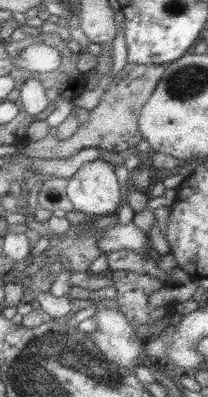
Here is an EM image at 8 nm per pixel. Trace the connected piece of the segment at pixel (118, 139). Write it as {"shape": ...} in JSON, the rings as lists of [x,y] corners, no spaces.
{"shape":[[[127,62],[116,73],[116,76],[100,97],[99,103],[89,111],[87,121],[79,125],[70,137],[59,140],[56,136],[48,134],[42,140],[36,142],[25,141],[23,149],[20,151],[22,156],[31,159],[46,159],[48,157],[65,159],[74,156],[82,148],[90,146],[119,154],[130,150],[142,139],[137,127],[137,118],[142,105],[152,95],[152,91],[154,91],[166,67],[166,63],[130,64]]]}

